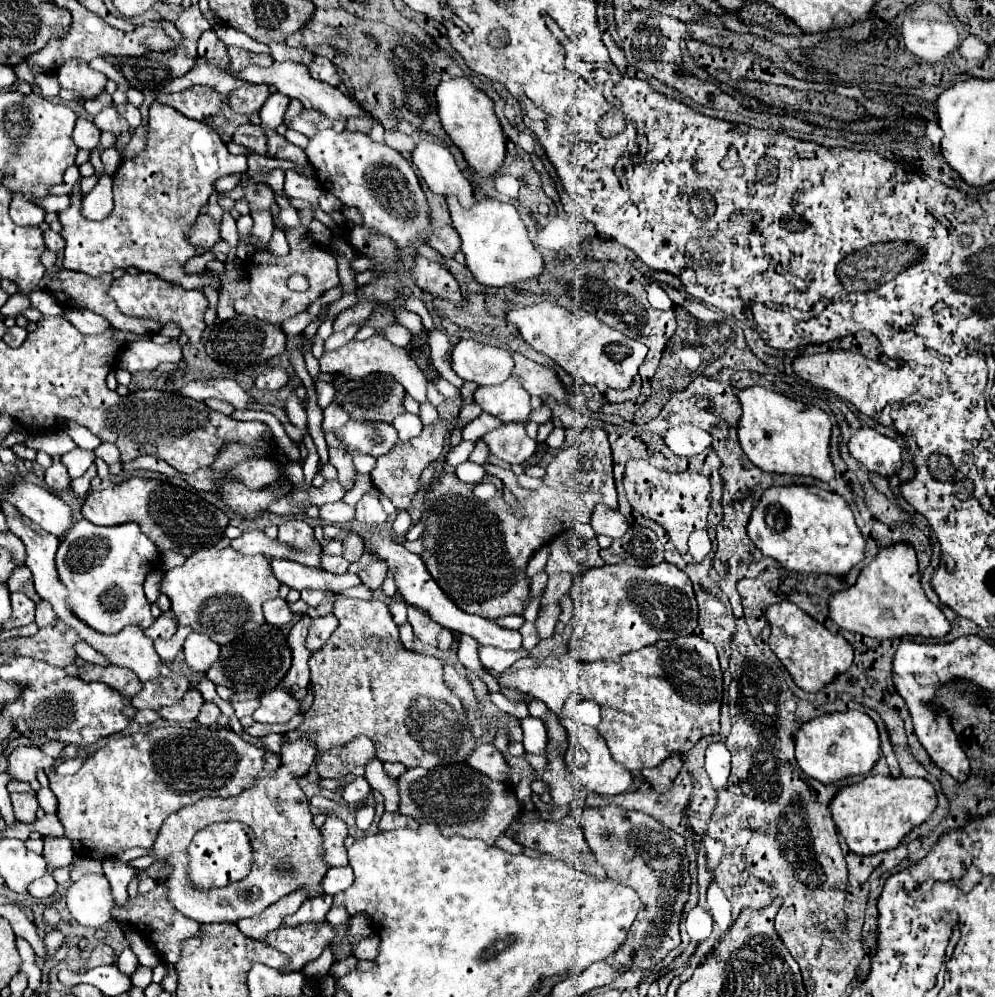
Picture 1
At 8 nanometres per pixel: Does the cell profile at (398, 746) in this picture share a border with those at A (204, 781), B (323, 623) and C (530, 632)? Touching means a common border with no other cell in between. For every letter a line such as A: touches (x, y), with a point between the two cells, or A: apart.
A: apart
B: touches (332, 632)
C: apart

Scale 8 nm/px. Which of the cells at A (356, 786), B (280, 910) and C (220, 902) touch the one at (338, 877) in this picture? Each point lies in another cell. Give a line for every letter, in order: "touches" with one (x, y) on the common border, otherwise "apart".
A: apart
B: apart
C: touches (323, 879)

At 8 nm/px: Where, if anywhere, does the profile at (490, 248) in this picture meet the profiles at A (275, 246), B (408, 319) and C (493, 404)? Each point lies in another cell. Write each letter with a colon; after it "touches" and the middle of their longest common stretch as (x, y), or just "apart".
A: apart
B: apart
C: apart

